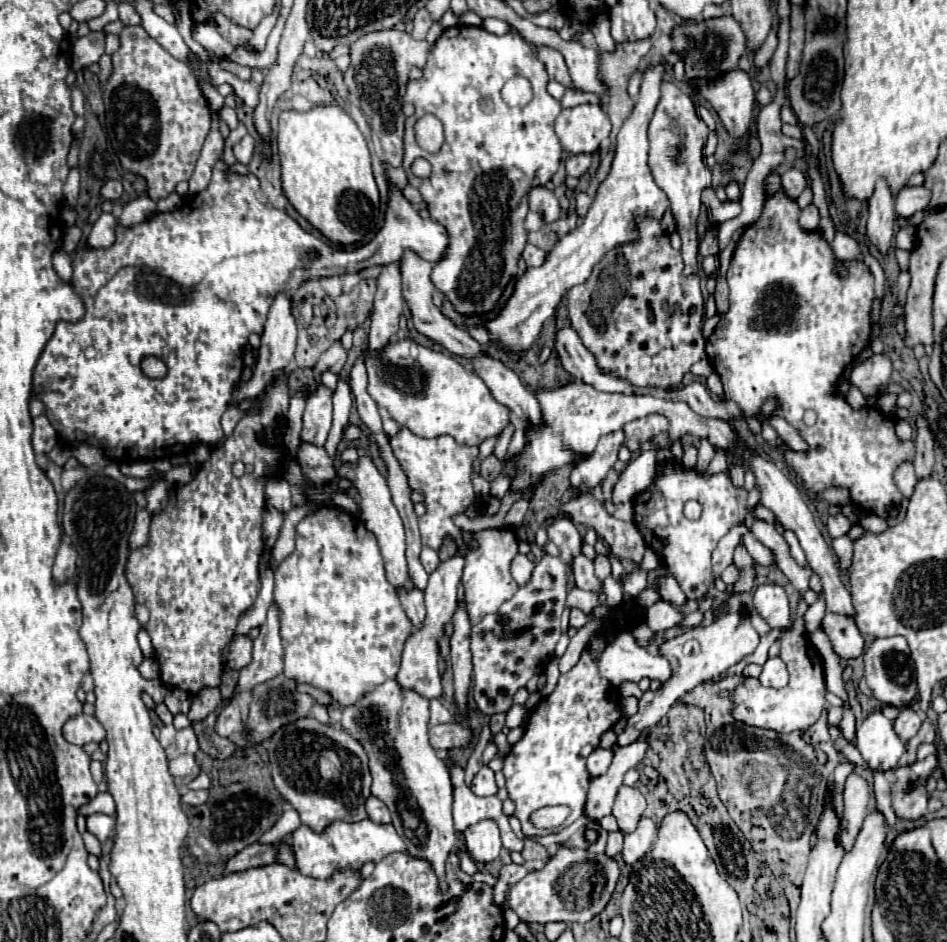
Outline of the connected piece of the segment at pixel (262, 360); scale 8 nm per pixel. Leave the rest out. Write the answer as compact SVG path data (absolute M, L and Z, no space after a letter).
M278 293L270 305L270 313L268 319L264 323L264 333L262 333L262 343L260 343L260 357L258 357L258 365L254 369L254 377L246 383L240 383L238 389L232 393L232 401L242 401L242 399L250 399L256 397L258 393L262 393L266 389L266 385L284 375L286 365L290 363L290 359L294 357L294 347L296 347L296 321L292 315L292 303L288 299L286 293Z

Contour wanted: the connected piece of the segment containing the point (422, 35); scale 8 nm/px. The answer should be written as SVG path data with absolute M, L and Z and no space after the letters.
M422 7L422 9L418 9L418 13L414 15L414 29L412 29L412 37L414 39L426 39L426 33L428 33L428 29L432 27L432 17L430 17L430 13L428 13L428 9L426 7Z

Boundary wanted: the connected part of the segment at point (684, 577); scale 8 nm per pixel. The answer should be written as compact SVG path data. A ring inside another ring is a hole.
M666 461L658 467L656 479L648 491L636 495L634 499L634 523L644 535L650 549L662 553L662 563L676 577L682 591L690 601L706 597L712 585L712 563L710 555L718 541L734 527L744 523L748 517L746 507L748 491L744 487L734 487L728 473L700 473L696 469L686 469L674 461ZM696 499L702 503L702 517L690 521L684 517L684 503ZM650 533L650 541L648 541ZM668 547L668 553L666 553Z

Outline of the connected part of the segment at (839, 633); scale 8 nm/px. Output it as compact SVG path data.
M826 613L822 619L822 629L828 635L834 651L840 657L852 659L864 653L864 639L854 623L854 619L844 617L844 615L836 615L836 613Z

